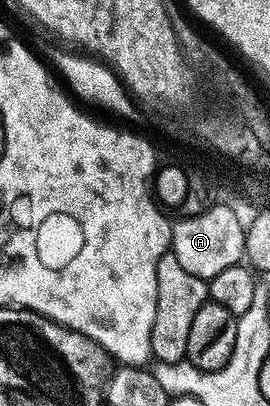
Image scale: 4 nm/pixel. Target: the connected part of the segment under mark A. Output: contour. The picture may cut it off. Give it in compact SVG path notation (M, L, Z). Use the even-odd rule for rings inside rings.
M211 206L200 214L187 214L172 221L170 253L177 256L177 264L181 264L185 272L193 272L193 276L209 280L222 269L240 265L244 261L245 222L239 219L240 211L231 206Z

